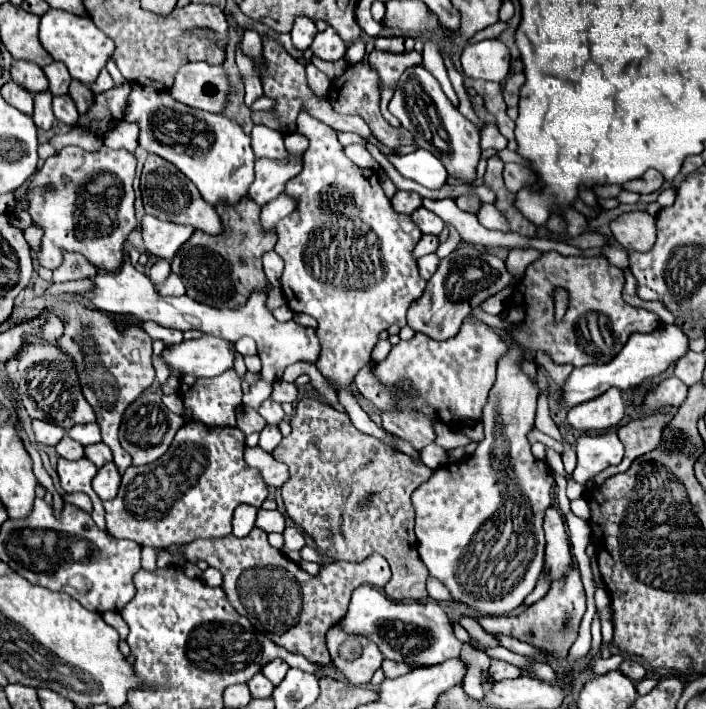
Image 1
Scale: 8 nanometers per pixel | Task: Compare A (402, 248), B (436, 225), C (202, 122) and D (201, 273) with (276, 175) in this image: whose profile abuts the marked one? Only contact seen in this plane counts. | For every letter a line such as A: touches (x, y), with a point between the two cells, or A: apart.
A: touches (295, 176)
B: apart
C: touches (254, 177)
D: touches (254, 201)

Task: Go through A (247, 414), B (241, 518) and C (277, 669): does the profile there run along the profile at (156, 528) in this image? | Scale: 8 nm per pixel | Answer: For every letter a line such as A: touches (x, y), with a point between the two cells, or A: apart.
A: touches (241, 430)
B: touches (235, 508)
C: apart

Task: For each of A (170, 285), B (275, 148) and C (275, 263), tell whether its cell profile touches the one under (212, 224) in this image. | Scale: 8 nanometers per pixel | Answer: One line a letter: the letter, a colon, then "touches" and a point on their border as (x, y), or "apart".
A: apart
B: apart
C: apart

